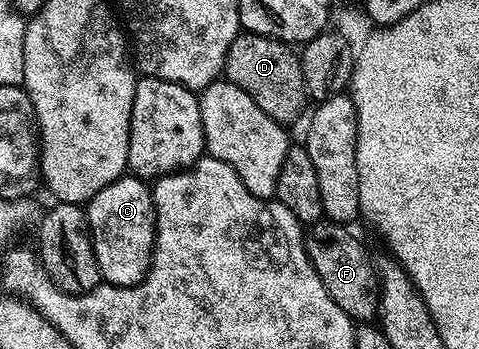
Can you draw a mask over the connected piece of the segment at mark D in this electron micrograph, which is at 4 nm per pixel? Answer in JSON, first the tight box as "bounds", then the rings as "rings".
{"bounds":[223,33,307,125],"rings":[[[238,33],[235,41],[231,41],[231,49],[227,49],[223,75],[228,82],[249,94],[251,101],[279,124],[290,125],[301,114],[306,114],[307,96],[301,60],[298,52],[280,39],[273,39],[270,35]]]}

